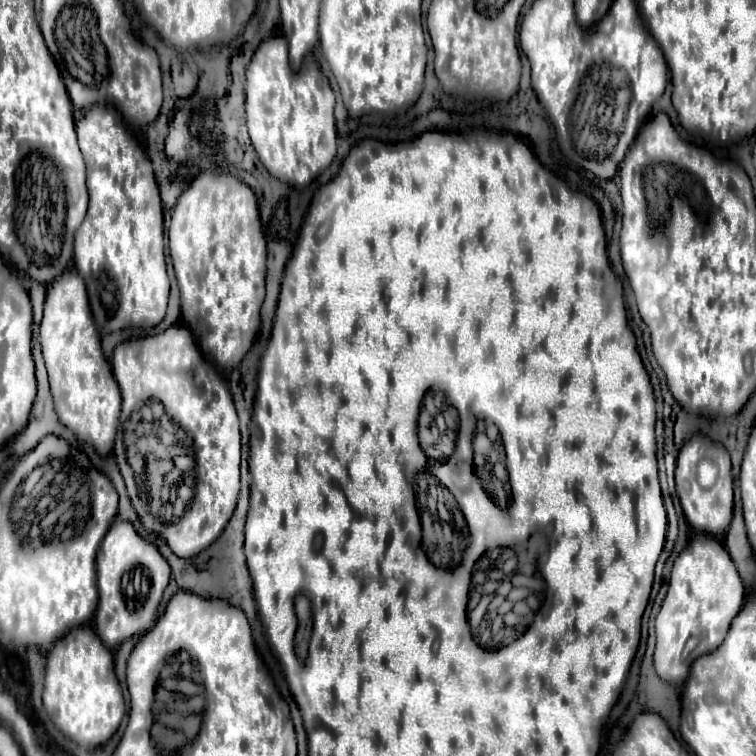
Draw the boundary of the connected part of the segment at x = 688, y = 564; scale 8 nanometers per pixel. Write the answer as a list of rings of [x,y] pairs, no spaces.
[[[694,535],[688,549],[684,549],[674,561],[670,587],[662,603],[662,609],[656,617],[654,667],[658,677],[682,689],[690,669],[682,661],[684,643],[690,637],[700,639],[696,657],[718,649],[730,629],[732,619],[738,615],[742,603],[744,603],[744,585],[728,551],[712,537]]]

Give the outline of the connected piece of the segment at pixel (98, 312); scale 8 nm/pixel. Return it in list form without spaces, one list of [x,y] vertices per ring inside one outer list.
[[[96,105],[76,123],[80,151],[86,161],[86,187],[90,195],[88,213],[74,241],[74,263],[86,283],[90,309],[100,331],[120,331],[126,327],[156,327],[166,313],[168,275],[164,261],[164,225],[158,185],[150,167],[150,159],[128,133],[122,117],[108,105]]]

